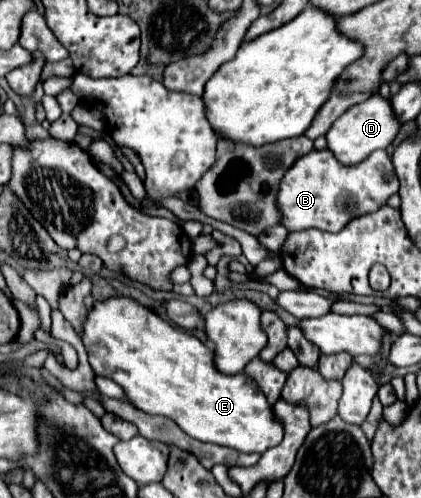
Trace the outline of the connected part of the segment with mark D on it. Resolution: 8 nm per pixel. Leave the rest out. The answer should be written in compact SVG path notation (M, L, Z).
M374 94L372 98L368 98L362 104L352 106L350 110L346 110L326 132L326 140L328 140L328 150L332 154L336 154L338 162L342 162L344 166L352 166L362 162L368 154L372 154L374 150L386 150L392 140L396 138L400 130L400 122L394 118L392 114L392 106L390 100L384 100L380 94Z

